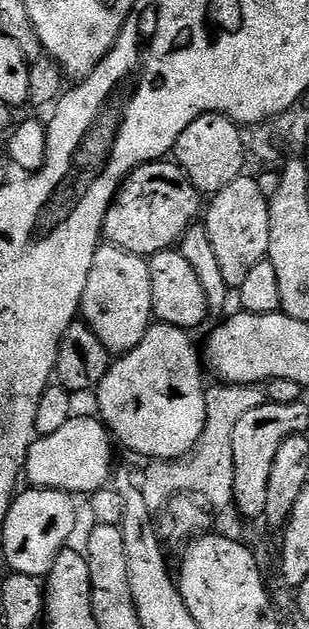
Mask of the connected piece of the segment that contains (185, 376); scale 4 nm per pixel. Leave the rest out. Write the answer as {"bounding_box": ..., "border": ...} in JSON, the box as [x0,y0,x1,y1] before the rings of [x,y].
{"bounding_box":[97,324,207,460],"border":[[[153,324],[143,340],[129,353],[120,355],[110,365],[107,376],[98,384],[97,410],[110,435],[129,450],[142,454],[145,460],[181,460],[198,449],[198,442],[204,435],[207,404],[205,392],[207,382],[203,373],[203,358],[199,346],[192,342],[190,331],[180,330],[177,326]]]}

